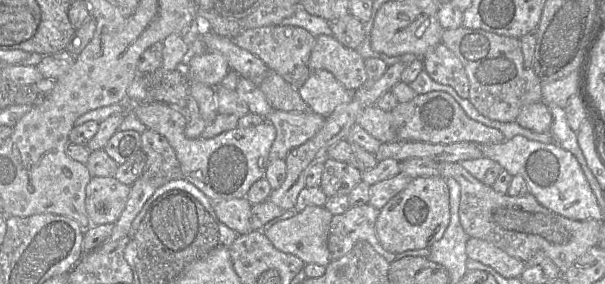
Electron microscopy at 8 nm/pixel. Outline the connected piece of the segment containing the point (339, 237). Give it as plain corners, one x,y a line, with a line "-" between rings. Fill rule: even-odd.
365,204
350,207
342,214
333,215
327,232
330,261
346,255
359,241
368,242
388,263
391,264
397,260
395,254
382,247
376,236
375,223
379,211

